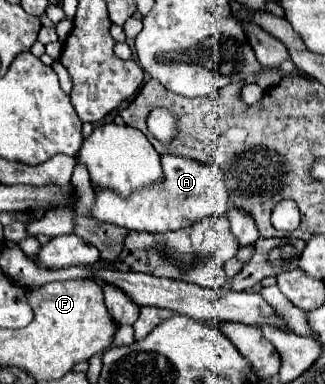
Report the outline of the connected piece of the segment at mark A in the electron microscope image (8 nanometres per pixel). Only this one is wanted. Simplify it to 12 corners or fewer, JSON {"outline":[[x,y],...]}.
{"outline":[[162,154],[130,198],[94,188],[88,216],[170,232],[228,210],[216,166]]}

